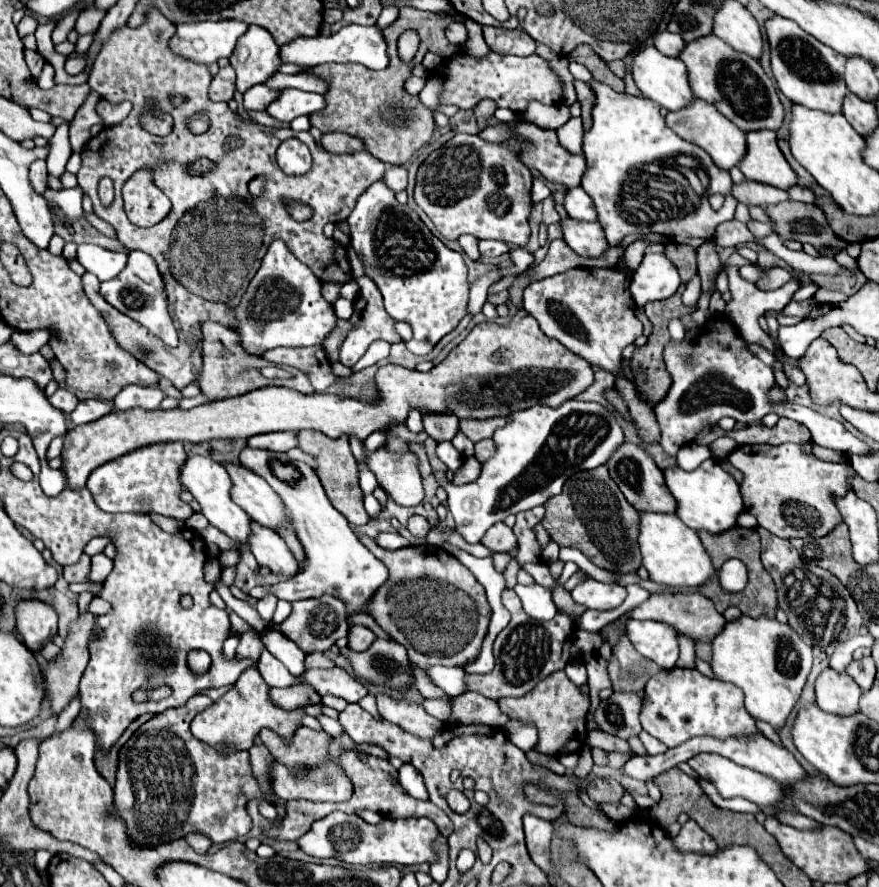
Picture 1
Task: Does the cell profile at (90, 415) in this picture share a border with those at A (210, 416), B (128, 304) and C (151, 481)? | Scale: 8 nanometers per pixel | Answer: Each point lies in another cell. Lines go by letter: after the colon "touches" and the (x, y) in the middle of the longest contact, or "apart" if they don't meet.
A: touches (93, 420)
B: apart
C: apart

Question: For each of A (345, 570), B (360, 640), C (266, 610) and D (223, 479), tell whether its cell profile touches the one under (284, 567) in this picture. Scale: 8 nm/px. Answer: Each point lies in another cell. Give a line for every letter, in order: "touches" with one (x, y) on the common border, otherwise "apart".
A: touches (295, 574)
B: apart
C: apart
D: touches (251, 534)

